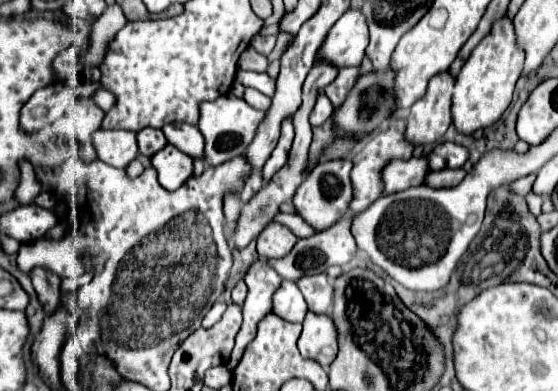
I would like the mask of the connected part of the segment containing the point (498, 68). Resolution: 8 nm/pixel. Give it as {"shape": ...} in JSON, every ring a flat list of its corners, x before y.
{"shape":[[502,17,498,23,492,25,490,35,480,41,480,45,472,51,466,65,462,67,460,75,456,77,454,97,452,97,452,123,460,135,472,135,478,129,486,129,502,117,508,109,514,93,514,85,520,77,524,53,516,45,514,25,510,19]]}

